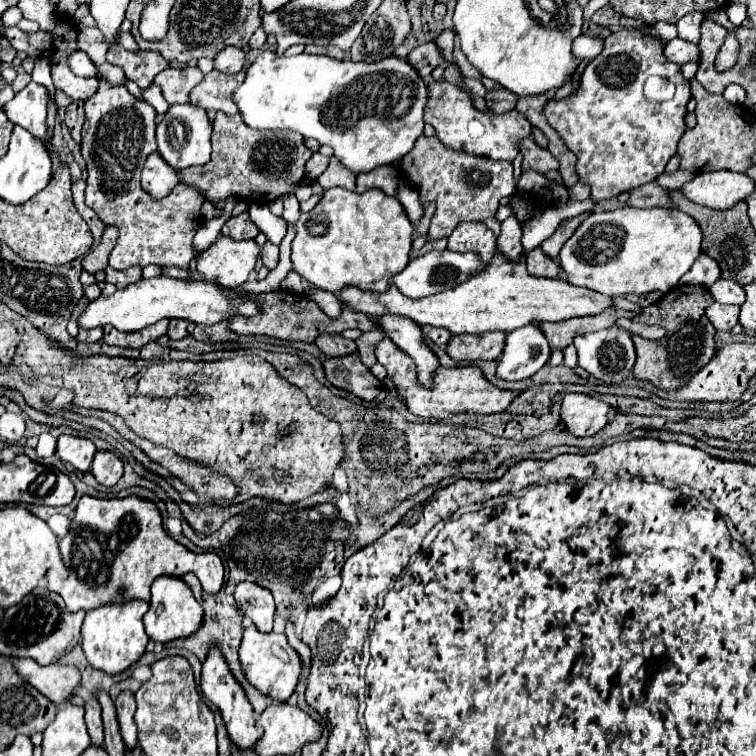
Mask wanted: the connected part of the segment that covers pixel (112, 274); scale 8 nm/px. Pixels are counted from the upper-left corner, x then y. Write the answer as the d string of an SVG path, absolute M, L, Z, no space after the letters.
M108 266L104 272L106 272L106 282L114 284L118 290L122 290L128 284L132 284L132 282L136 282L136 280L142 278L142 268L140 266L126 268L126 270L114 270L114 268Z

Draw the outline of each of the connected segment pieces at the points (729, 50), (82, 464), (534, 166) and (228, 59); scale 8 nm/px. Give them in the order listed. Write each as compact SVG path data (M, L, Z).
M730 34L726 38L726 44L720 48L718 58L716 58L716 68L718 70L728 70L736 64L738 60L738 40L734 38L734 34Z
M60 434L58 438L58 448L56 448L58 456L62 458L62 462L72 464L76 470L86 472L90 470L96 446L92 440L88 438L80 438L80 436L68 436L68 434Z
M524 138L518 150L522 154L522 170L534 170L540 174L558 170L558 160L548 150L542 150L532 138Z
M228 46L214 56L214 70L224 74L236 74L244 70L244 64L246 64L246 54L242 48L236 46Z

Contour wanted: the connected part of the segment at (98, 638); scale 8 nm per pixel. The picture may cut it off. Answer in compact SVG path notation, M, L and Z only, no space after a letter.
M128 600L124 604L104 604L86 612L82 626L82 650L86 660L106 674L118 674L132 666L146 650L148 634L144 632L142 618L148 610L148 604L142 600Z

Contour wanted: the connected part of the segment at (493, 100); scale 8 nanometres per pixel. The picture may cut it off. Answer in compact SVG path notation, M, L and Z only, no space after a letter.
M496 88L492 92L486 94L486 106L494 112L506 112L512 110L516 106L516 96L512 96L510 92L506 92L506 88Z

